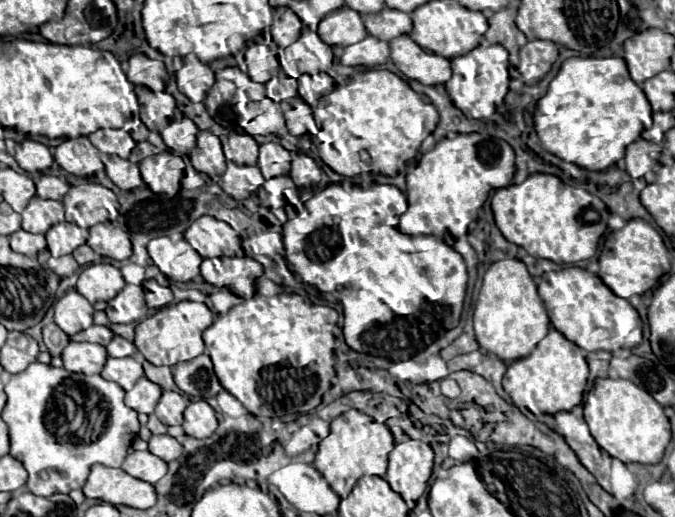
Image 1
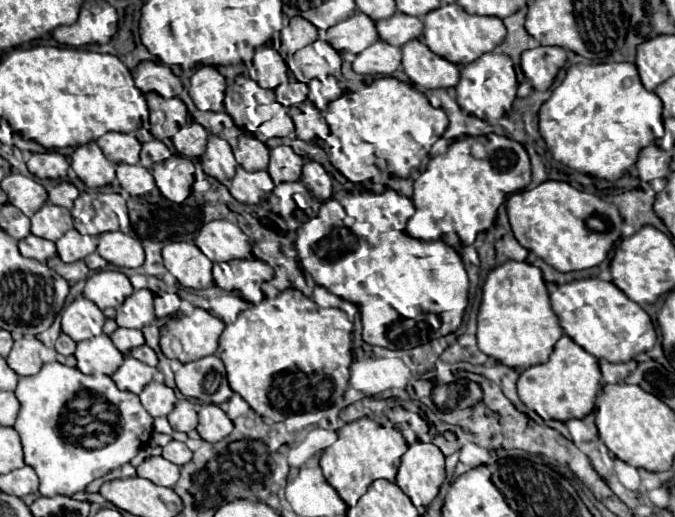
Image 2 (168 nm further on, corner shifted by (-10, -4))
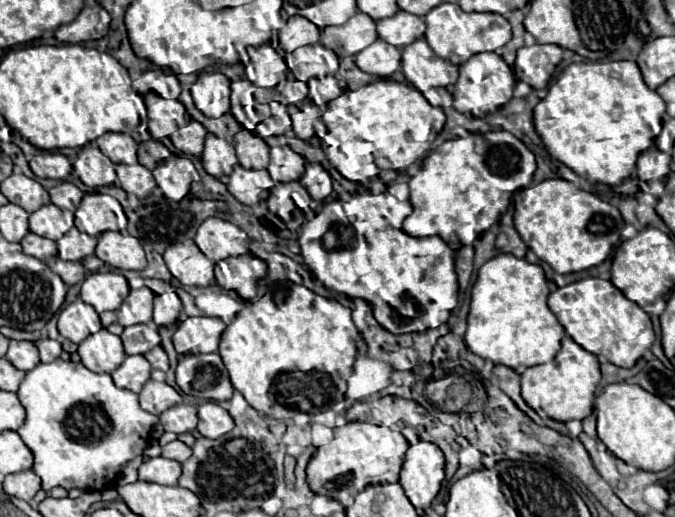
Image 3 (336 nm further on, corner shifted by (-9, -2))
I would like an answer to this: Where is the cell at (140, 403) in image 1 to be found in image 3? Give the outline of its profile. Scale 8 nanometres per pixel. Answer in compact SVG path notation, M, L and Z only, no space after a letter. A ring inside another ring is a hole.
M149 380L143 386L141 394L139 394L139 402L141 402L143 410L147 410L151 414L161 414L167 408L171 408L175 404L181 404L183 396L175 388L171 388L169 384L165 384L165 382Z

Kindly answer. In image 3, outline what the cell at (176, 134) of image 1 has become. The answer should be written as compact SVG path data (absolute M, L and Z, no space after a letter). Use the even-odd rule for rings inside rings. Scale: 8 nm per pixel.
M190 119L189 124L185 124L183 128L179 128L171 136L171 142L173 142L173 146L177 150L181 150L187 156L201 156L205 136L207 136L207 130L199 122Z

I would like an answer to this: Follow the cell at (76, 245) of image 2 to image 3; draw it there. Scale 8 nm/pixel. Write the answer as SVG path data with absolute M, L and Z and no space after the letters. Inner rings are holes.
M71 228L63 238L57 240L59 258L63 260L83 260L85 256L91 256L95 252L97 238L79 232L77 228Z

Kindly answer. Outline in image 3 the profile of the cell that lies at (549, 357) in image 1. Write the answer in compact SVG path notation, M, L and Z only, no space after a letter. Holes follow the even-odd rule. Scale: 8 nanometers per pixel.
M565 336L561 344L563 344L563 348L559 350L559 354L555 356L553 362L523 368L524 371L520 373L521 396L541 418L549 417L553 420L559 420L559 422L583 420L583 418L587 418L587 416L593 412L595 390L597 390L597 384L599 384L599 380L601 380L600 363L595 354L583 350L583 348L581 348L577 342L573 342L573 338L569 338L569 336Z

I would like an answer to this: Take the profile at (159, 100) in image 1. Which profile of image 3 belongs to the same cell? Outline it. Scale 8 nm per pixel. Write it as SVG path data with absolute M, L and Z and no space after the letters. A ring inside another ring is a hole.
M149 92L143 96L148 115L148 128L155 140L167 138L186 124L186 109L179 100L165 100Z

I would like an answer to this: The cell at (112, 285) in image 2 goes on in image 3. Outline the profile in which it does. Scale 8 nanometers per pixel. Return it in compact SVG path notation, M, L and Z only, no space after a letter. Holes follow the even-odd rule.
M93 272L81 284L81 300L91 304L99 314L117 310L129 294L129 284L119 272Z

